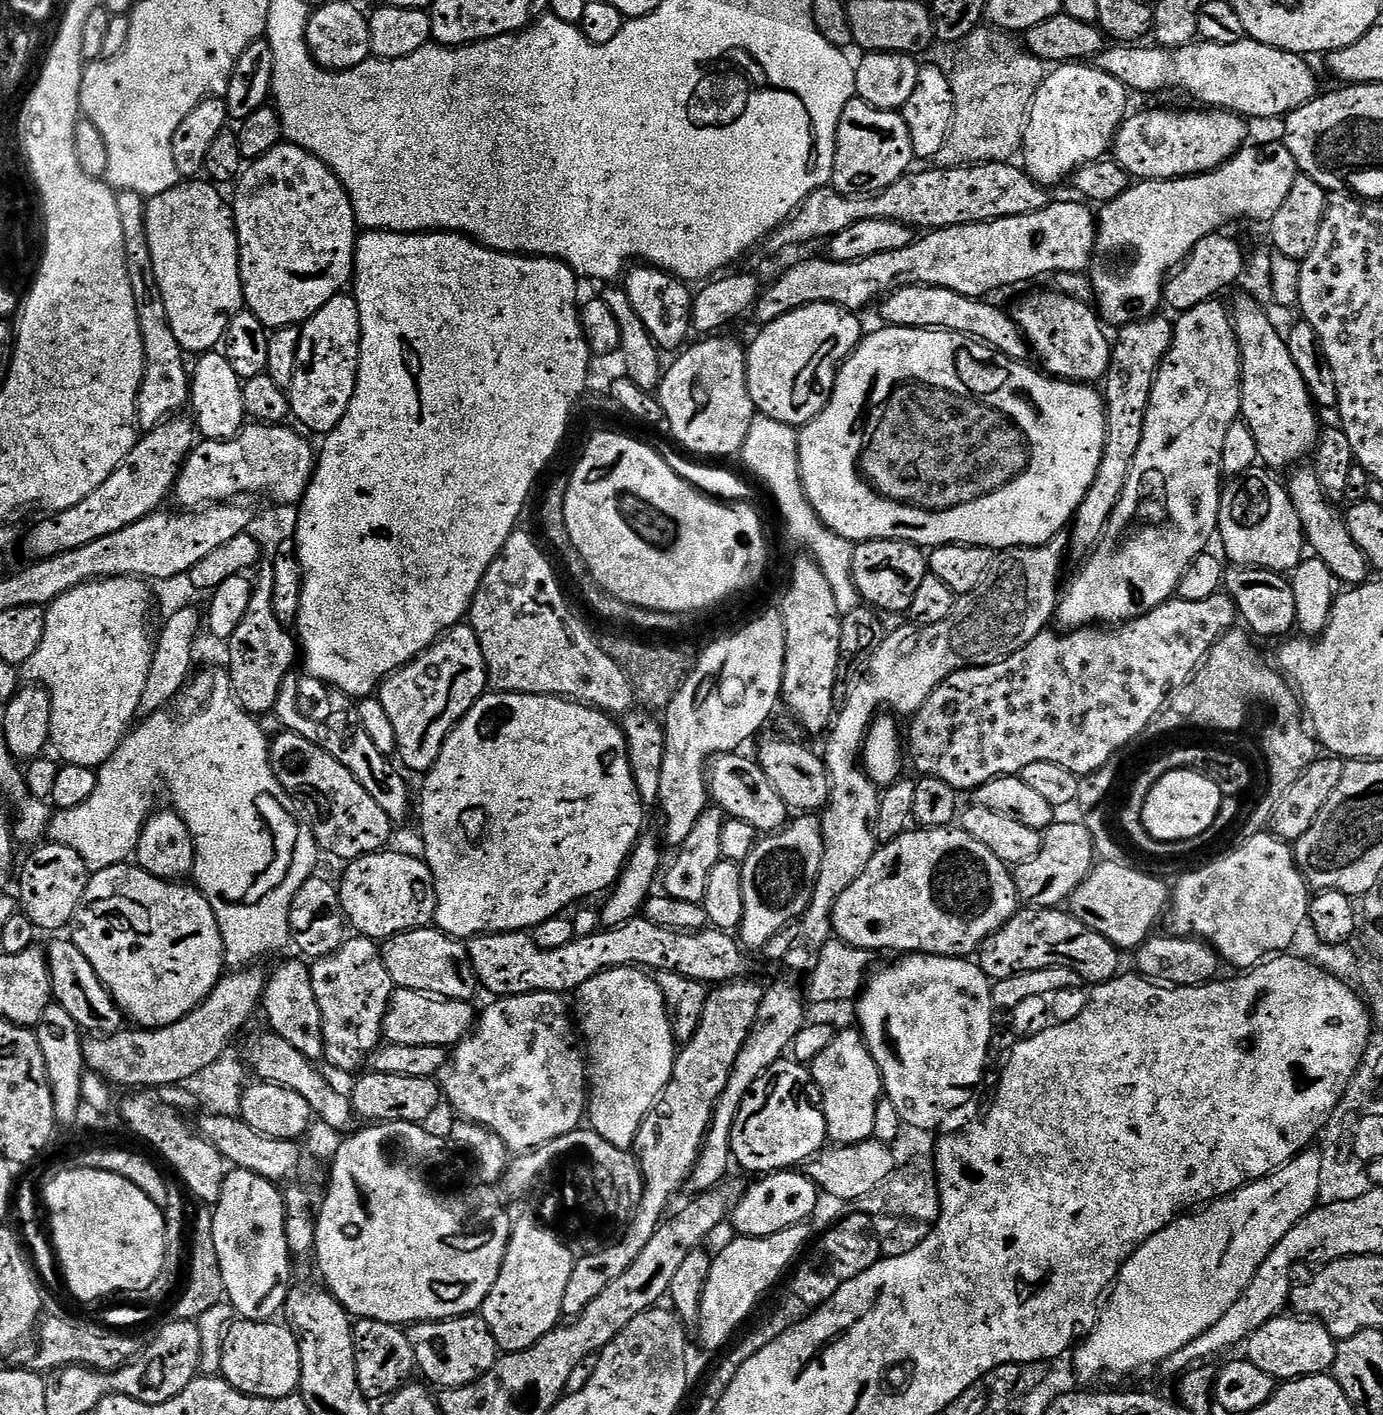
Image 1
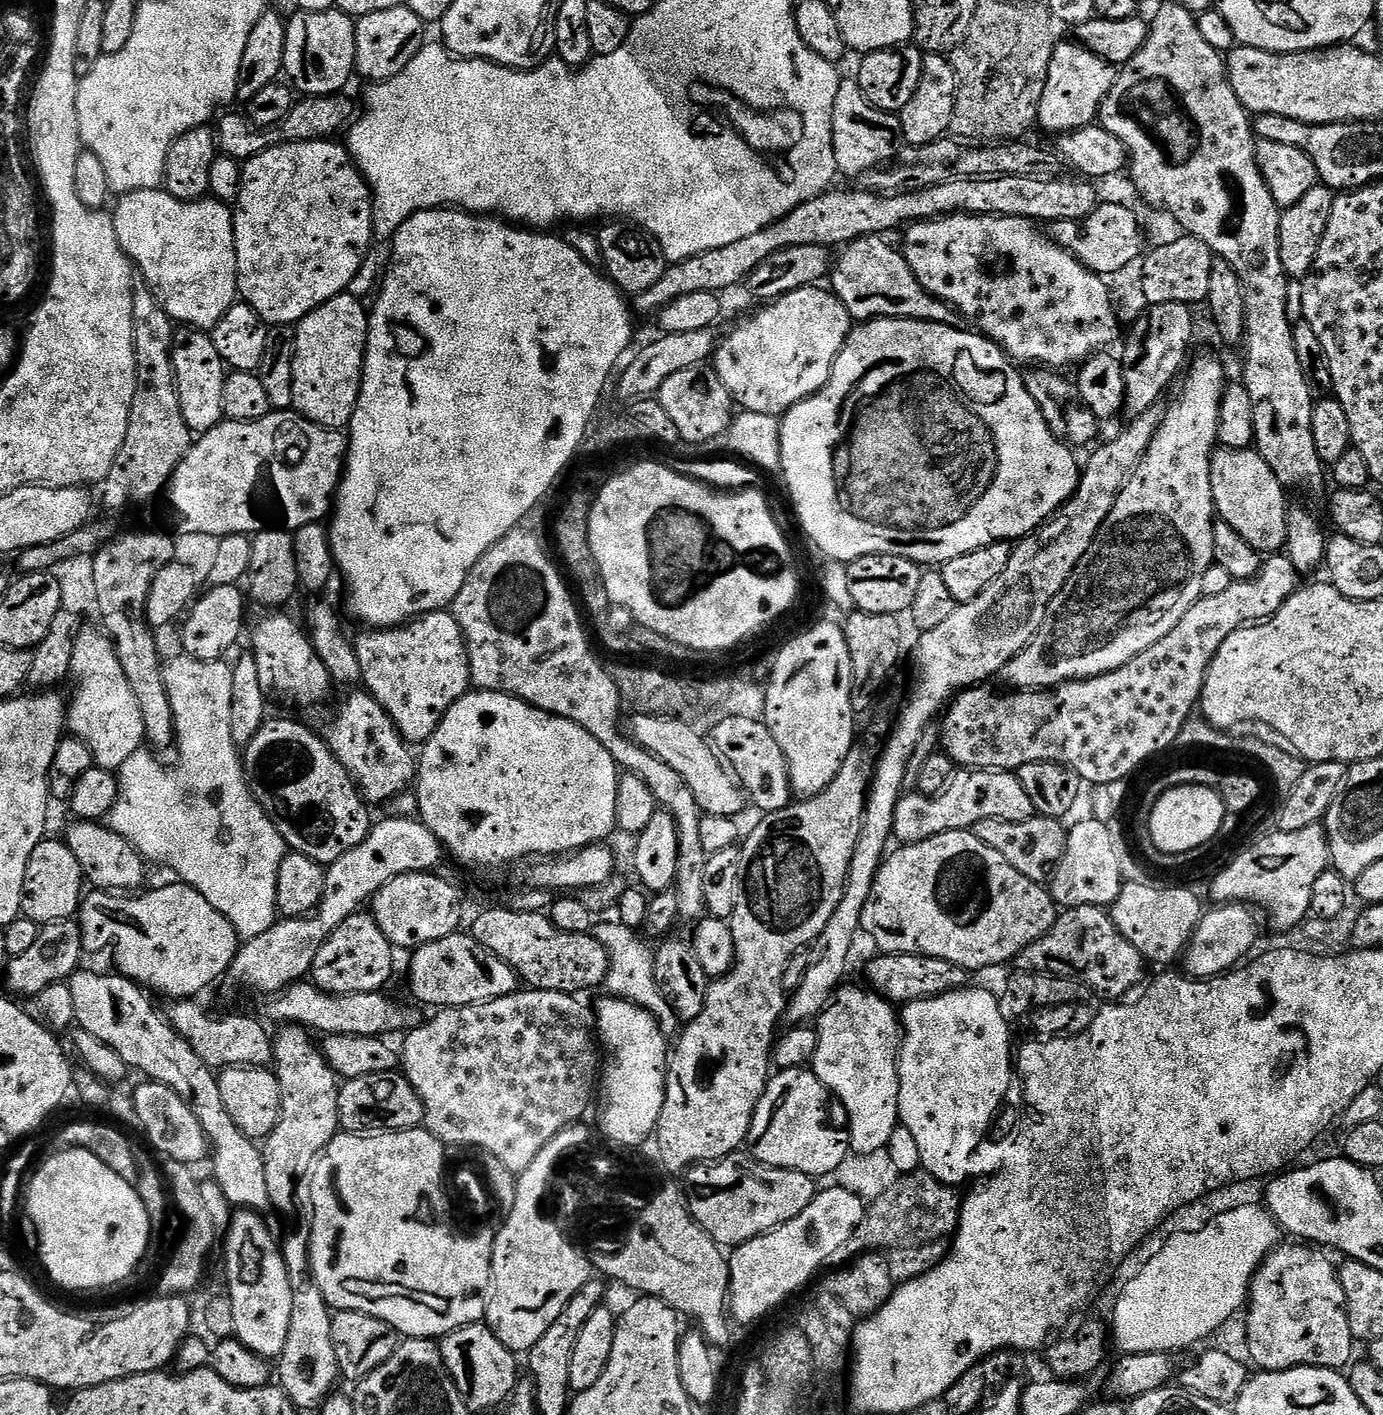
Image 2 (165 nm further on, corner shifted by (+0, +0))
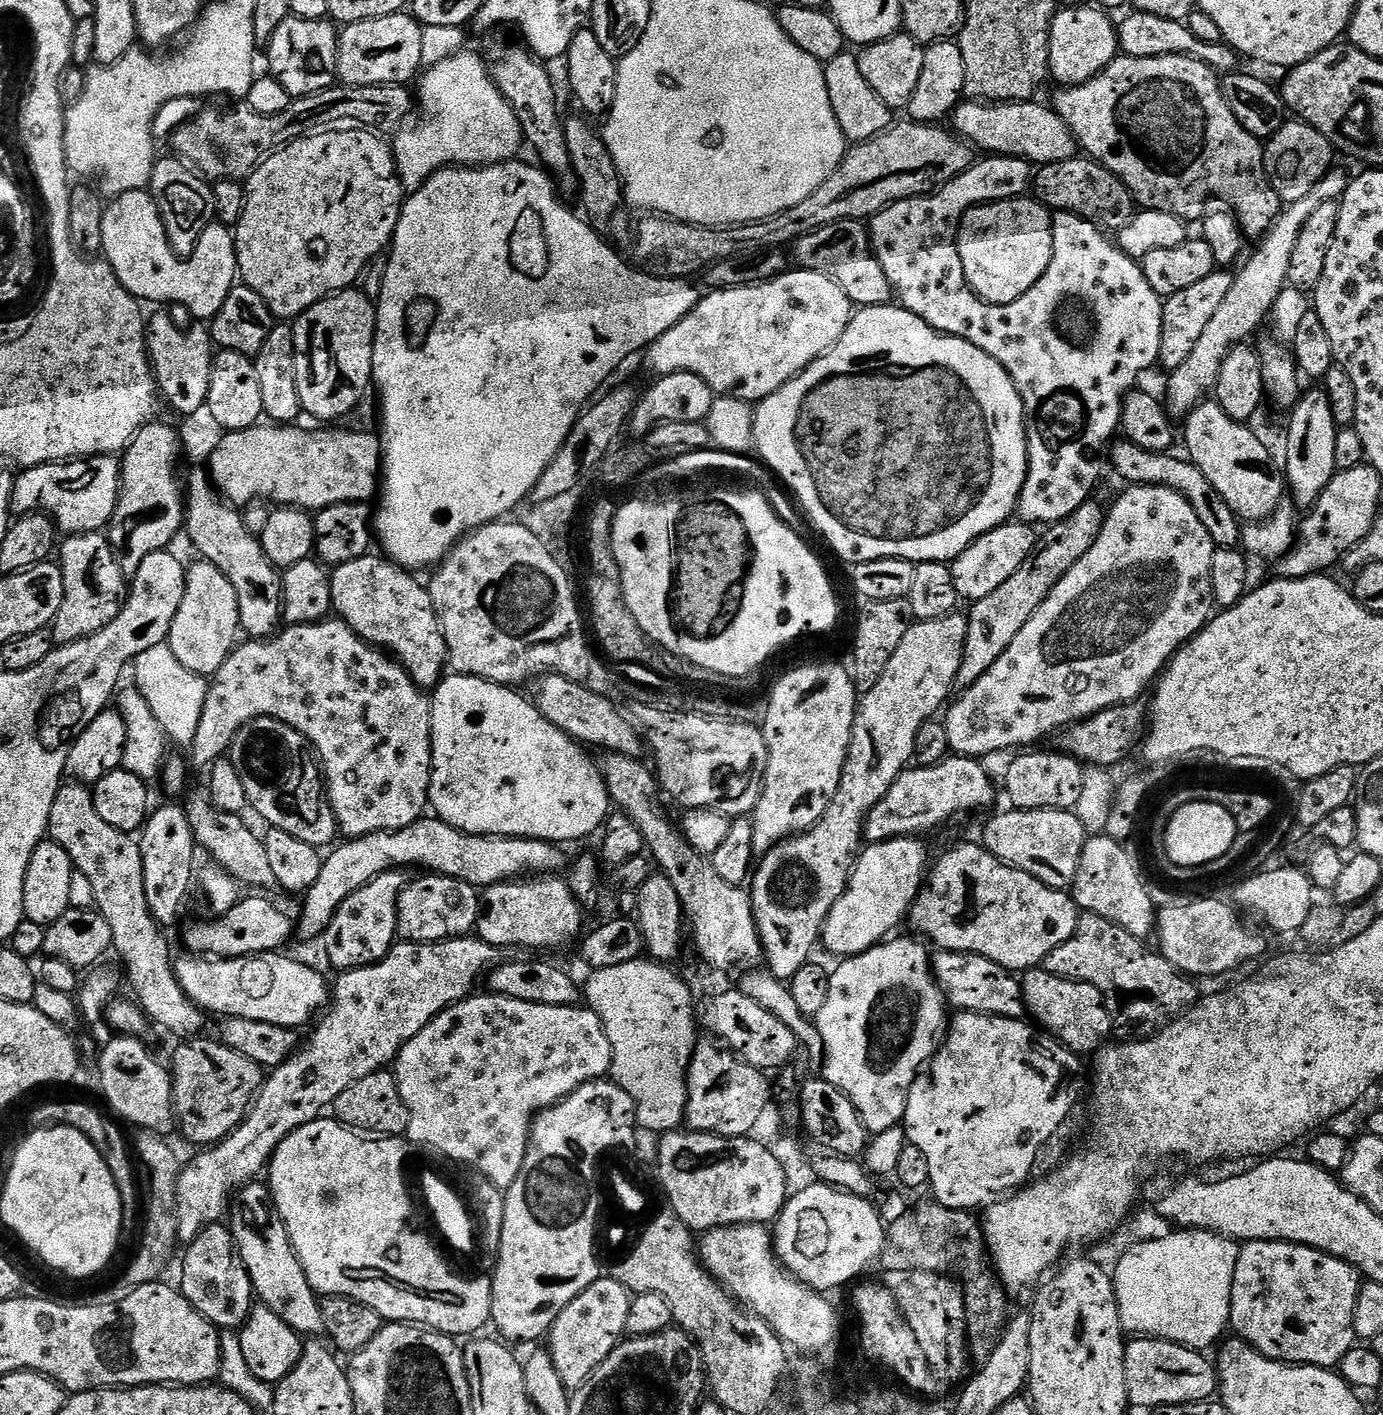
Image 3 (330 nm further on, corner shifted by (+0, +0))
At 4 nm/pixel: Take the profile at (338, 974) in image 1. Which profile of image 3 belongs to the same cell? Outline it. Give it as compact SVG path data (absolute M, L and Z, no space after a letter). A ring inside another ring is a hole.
M400 870L378 874L362 890L354 890L334 914L330 926L322 937L324 952L337 973L349 972L355 968L365 968L385 960L388 951L397 943L396 903L406 883L405 873Z

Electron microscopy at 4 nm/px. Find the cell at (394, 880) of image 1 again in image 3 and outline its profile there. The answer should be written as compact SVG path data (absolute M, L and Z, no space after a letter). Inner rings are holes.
M420 874L416 881L405 883L396 903L396 931L401 941L409 944L441 944L443 940L458 940L473 931L480 917L481 893L470 882L439 874Z

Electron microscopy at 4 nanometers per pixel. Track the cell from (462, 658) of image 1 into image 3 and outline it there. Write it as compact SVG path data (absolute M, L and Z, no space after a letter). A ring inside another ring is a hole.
M369 554L354 562L337 564L330 572L332 612L372 644L399 660L413 682L425 690L435 689L448 668L446 638L432 601L431 591L415 580L411 571L393 564L383 555Z

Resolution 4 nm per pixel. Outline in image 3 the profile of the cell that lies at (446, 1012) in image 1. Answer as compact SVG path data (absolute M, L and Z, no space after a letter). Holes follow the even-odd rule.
M280 950L227 958L188 954L185 960L177 959L174 967L182 990L205 1013L217 1012L220 1018L233 1016L300 1030L303 1024L311 1025L329 1007L330 984L310 965L284 954Z

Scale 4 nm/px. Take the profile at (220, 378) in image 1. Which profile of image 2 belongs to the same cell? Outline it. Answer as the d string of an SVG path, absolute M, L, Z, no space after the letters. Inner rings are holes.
M184 330L175 337L172 361L176 375L178 402L182 402L182 418L193 434L203 434L224 423L222 394L226 391L228 372L215 348L211 335L204 330Z

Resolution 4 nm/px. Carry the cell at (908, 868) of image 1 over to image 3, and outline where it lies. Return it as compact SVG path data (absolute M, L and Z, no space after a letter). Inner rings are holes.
M979 843L976 844L960 844L957 848L950 849L945 856L938 857L936 865L934 865L933 868L931 865L920 893L916 896L916 901L912 903L910 924L912 920L913 926L921 932L919 935L923 937L929 945L935 946L935 944L937 944L935 946L937 949L946 952L969 952L970 954L978 954L982 958L990 958L990 962L998 962L998 966L1002 966L1006 971L1013 974L1023 974L1027 972L1029 968L1041 967L1046 958L1046 954L1050 954L1050 950L1062 946L1062 942L1066 942L1066 938L1070 938L1070 934L1074 934L1074 930L1078 926L1082 915L1080 909L1076 906L1076 901L1072 899L1067 891L1057 890L1046 886L1042 882L1038 882L1038 878L1034 878L1030 874L1026 874L1017 868L1012 868L1009 864L1004 864L994 854L990 854L987 848L981 846Z

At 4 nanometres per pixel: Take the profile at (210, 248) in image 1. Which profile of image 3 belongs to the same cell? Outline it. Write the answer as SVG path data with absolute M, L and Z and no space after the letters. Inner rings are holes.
M148 190L122 194L105 207L102 218L102 246L104 247L103 259L114 270L114 274L122 282L126 291L137 300L141 302L157 300L160 306L181 304L190 315L197 316L200 319L197 321L200 322L211 321L212 317L218 314L218 310L222 310L222 302L226 302L230 290L238 280L236 237L233 229L219 222L213 222L202 234L192 255L181 258L168 242L166 226L160 217L156 200Z

